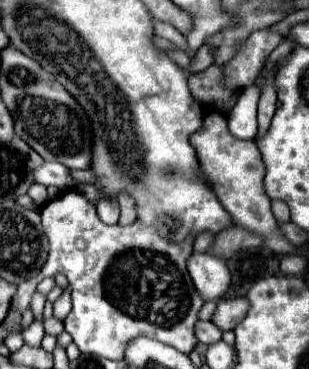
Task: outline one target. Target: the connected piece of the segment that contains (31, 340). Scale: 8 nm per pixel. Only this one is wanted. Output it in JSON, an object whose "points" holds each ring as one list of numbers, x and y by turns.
{"points":[[34,319,32,325,28,325,28,327,22,331,22,335,24,335,26,345,30,345,30,347,38,347,40,341,42,341,42,337,44,337,42,321,40,321,40,319]]}

